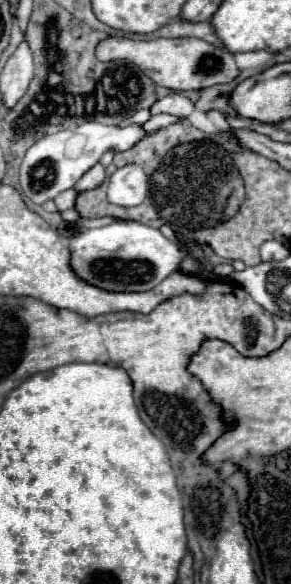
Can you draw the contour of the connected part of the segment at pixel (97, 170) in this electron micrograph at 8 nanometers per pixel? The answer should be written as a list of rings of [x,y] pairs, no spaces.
[[[95,164],[89,172],[85,172],[85,176],[81,176],[81,180],[75,184],[75,190],[85,192],[91,188],[97,188],[103,180],[105,180],[105,168],[101,164]]]

